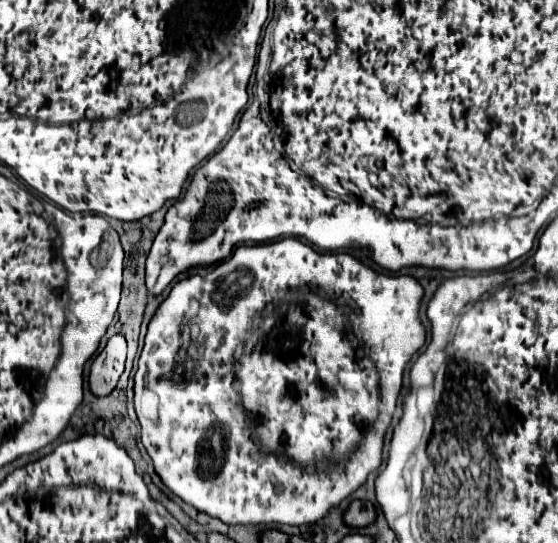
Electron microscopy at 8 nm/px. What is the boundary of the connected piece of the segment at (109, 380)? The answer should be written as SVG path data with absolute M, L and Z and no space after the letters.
M114 335L90 367L88 375L90 393L96 397L108 397L124 371L124 361L126 361L126 339L122 335Z

